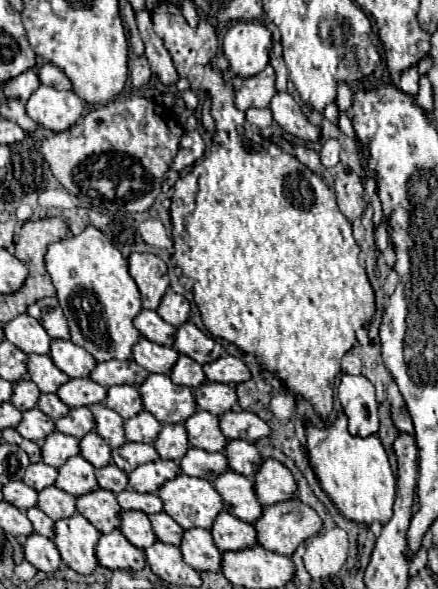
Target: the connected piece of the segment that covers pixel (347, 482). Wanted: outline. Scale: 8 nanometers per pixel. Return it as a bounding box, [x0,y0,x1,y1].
[305,411,395,525]

